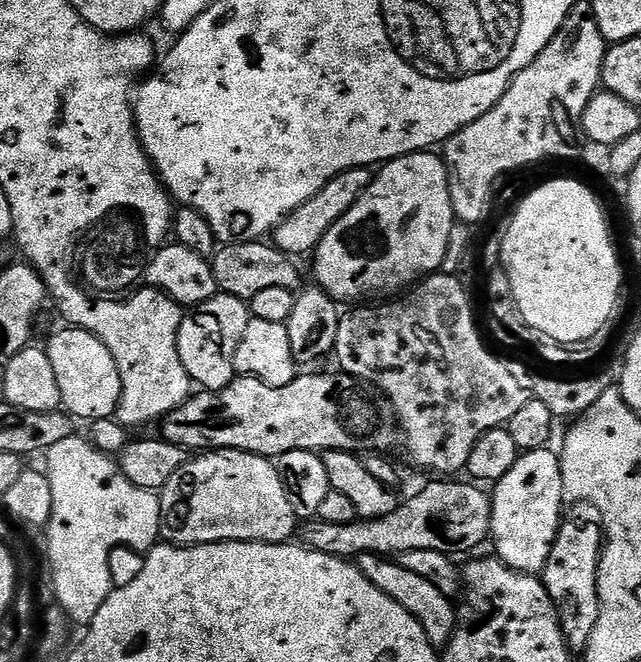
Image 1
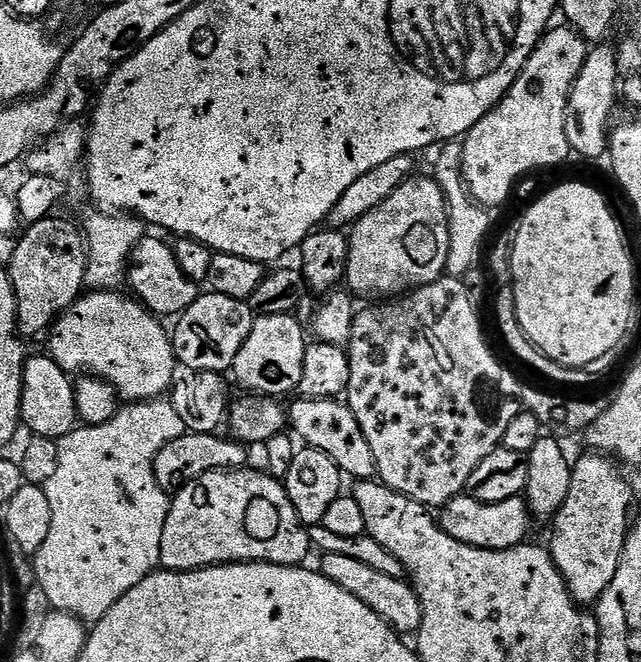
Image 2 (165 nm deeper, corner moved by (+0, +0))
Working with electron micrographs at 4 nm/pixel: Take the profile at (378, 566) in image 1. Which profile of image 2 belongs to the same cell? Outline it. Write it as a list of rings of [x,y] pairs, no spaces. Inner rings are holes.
[[[326,552],[322,559],[324,561],[318,564],[319,571],[330,578],[334,586],[342,586],[342,590],[354,594],[354,598],[366,602],[366,606],[370,606],[394,631],[401,634],[415,634],[420,631],[424,617],[422,602],[407,579],[390,578],[371,566],[366,566],[366,562],[358,562],[358,558],[345,558],[343,554]]]

